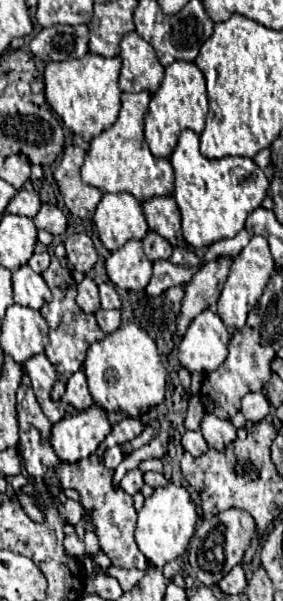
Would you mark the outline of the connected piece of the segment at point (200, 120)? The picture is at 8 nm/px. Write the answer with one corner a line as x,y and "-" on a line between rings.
177,60
165,68
165,78
161,88
151,96
149,110
145,116
145,138
155,158
169,158
177,146
179,134
183,130
193,130
195,134
203,132
207,118
207,90
205,76
193,62

